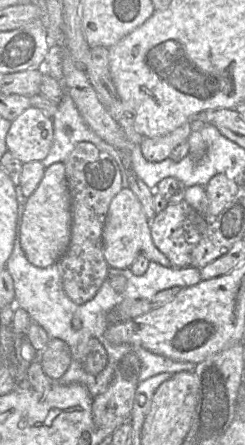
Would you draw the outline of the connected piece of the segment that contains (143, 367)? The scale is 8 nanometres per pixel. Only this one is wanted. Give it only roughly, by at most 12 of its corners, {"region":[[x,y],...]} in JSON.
{"region":[[133,347],[139,382],[161,373],[194,372],[196,364],[174,361]]}

